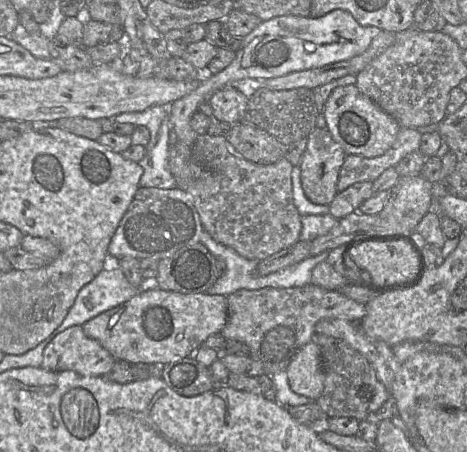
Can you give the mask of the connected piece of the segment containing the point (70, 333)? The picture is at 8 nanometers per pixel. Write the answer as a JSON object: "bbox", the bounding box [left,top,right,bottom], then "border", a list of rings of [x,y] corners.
{"bbox":[41,326,115,376],"border":[[[72,326],[57,334],[44,348],[41,368],[74,371],[82,376],[107,374],[115,358],[101,344],[87,337],[81,326]]]}

